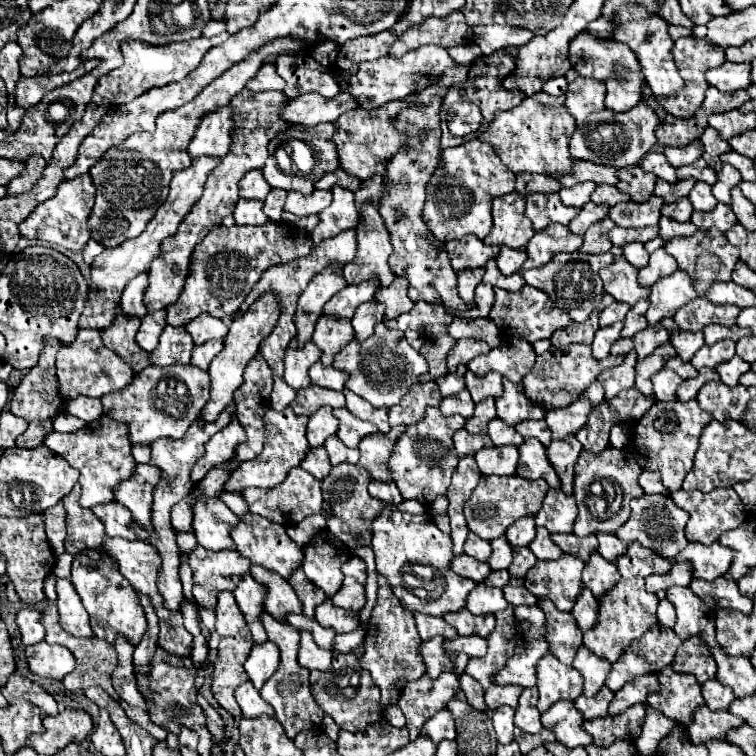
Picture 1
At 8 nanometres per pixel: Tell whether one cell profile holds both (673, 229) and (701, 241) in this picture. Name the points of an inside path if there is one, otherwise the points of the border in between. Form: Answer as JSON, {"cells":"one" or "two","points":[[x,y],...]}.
{"cells":"two","points":[[665,244],[666,242],[673,240],[674,238],[689,238],[690,236],[693,236],[699,229]]}

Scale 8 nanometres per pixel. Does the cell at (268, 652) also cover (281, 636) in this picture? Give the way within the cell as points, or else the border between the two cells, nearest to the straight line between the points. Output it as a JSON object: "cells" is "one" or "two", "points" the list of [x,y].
{"cells":"two","points":[[259,691],[266,683],[266,680],[269,680],[270,676],[277,672],[280,665],[279,648],[274,642],[268,640]]}

